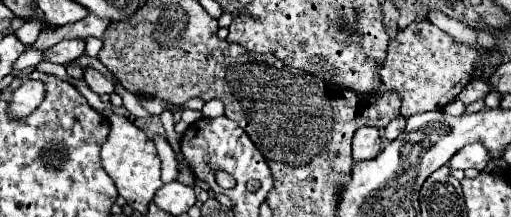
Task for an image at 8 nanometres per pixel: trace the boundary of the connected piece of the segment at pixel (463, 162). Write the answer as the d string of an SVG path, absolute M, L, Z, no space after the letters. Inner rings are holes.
M478 141L472 145L466 145L464 149L460 149L452 159L450 159L450 167L452 169L478 169L484 171L484 167L490 161L490 153L488 149L484 149L484 145L480 145Z

